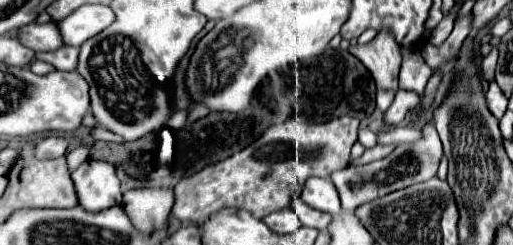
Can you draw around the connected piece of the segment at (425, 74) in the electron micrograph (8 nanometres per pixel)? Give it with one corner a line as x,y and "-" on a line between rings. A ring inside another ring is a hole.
402,47
402,57
404,57
404,61
402,61
402,69
400,69
400,89
422,95
428,79
434,75
434,69
426,64
418,49

